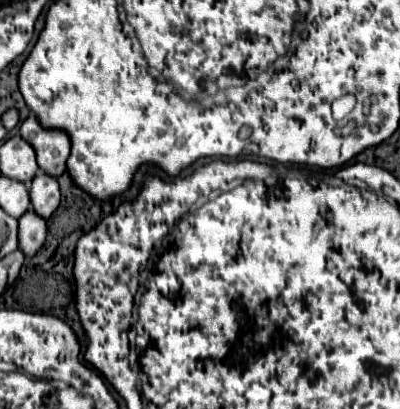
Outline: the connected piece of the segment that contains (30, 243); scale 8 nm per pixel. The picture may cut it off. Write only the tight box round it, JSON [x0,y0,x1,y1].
[18,209,46,259]

